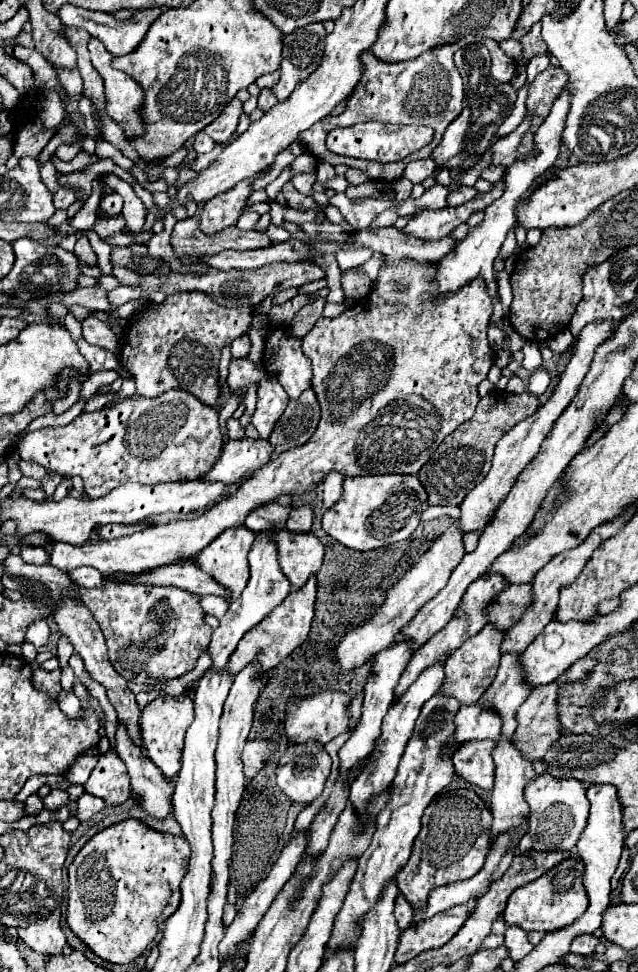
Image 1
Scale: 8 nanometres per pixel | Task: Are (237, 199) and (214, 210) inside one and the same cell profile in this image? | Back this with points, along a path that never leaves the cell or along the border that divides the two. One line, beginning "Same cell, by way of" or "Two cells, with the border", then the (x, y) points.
Same cell, by way of (226, 206)

